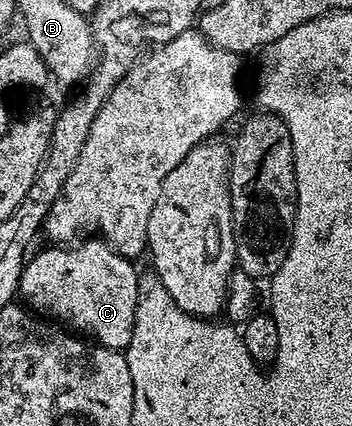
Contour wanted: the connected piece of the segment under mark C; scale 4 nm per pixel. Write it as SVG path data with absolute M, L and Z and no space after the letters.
M84 240L80 244L77 250L52 248L56 250L44 250L33 258L31 255L20 274L19 297L24 297L37 315L63 324L95 345L127 351L142 289L132 267L135 265L103 240Z

